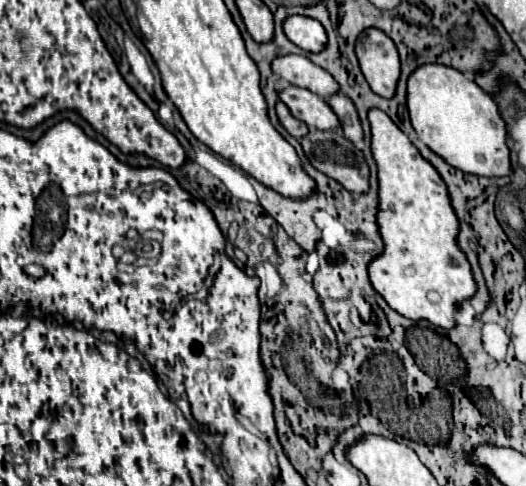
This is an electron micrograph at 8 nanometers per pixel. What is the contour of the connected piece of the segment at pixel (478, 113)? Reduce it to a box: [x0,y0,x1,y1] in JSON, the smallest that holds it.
[407,64,509,176]

